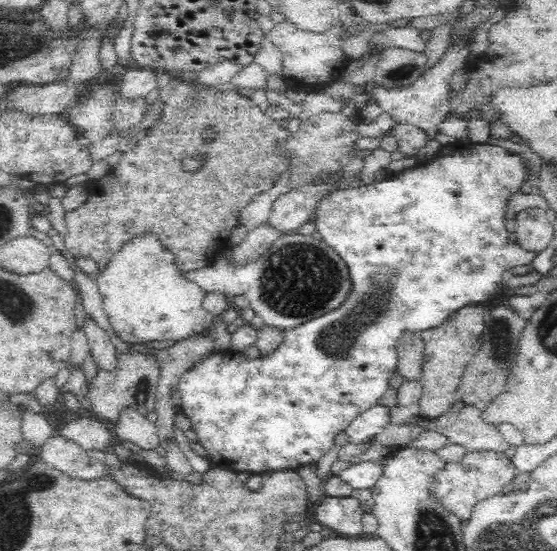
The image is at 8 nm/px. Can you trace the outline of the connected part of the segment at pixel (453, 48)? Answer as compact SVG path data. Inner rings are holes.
M474 32L468 33L468 35L463 35L457 40L450 41L442 57L433 66L427 67L424 73L407 87L392 88L376 84L367 91L370 100L382 108L384 113L390 113L397 124L412 124L426 132L430 141L428 141L428 145L421 147L415 155L415 158L421 162L433 159L435 153L443 147L442 143L434 139L434 137L438 132L438 124L444 121L444 118L450 113L450 77L456 71L463 69L464 64L467 63L468 57L472 53L472 48L470 47L474 43L474 35Z

